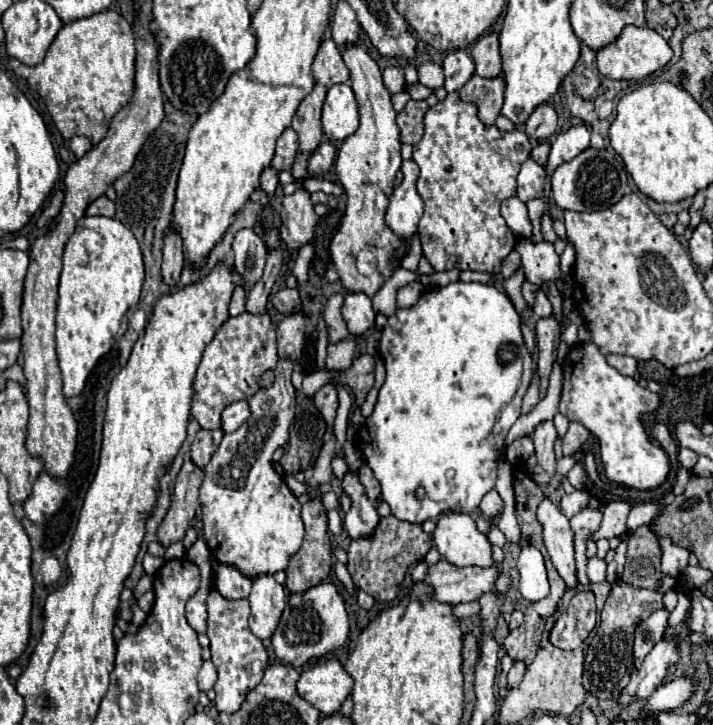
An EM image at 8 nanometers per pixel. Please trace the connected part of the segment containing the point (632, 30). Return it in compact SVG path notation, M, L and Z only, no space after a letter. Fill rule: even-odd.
M633 25L625 27L617 41L613 41L611 45L597 51L599 71L609 79L627 79L627 81L645 79L647 75L665 67L671 61L671 57L673 57L673 51L671 51L669 43L657 31L653 31L649 27L633 27Z

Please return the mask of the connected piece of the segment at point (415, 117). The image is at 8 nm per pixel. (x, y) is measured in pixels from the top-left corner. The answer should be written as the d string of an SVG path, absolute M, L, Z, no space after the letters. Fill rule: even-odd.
M409 99L405 109L397 113L397 125L401 129L401 141L415 145L423 137L423 117L427 113L427 101Z

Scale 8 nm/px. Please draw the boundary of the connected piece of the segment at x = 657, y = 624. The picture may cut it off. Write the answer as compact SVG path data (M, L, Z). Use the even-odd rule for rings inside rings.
M659 609L651 617L647 617L645 621L641 621L637 625L637 629L635 629L635 647L633 647L635 667L641 667L645 655L663 637L663 633L667 629L667 619L669 619L669 611L667 609Z

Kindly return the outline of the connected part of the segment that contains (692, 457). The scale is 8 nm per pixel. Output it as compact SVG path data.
M681 447L681 449L679 449L679 461L681 461L681 465L683 465L683 467L693 469L693 467L695 467L695 463L697 463L697 453L693 453L691 449Z

